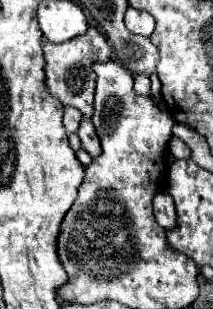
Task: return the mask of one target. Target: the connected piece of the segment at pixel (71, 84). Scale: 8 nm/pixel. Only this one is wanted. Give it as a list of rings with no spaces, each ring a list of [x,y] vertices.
[[[89,28],[85,36],[73,40],[73,42],[65,42],[65,44],[45,42],[43,54],[45,54],[45,76],[47,76],[49,92],[55,98],[59,98],[65,106],[75,106],[75,108],[79,108],[83,112],[83,116],[91,116],[93,114],[93,96],[95,96],[95,72],[93,72],[91,66],[95,62],[107,62],[107,60],[111,60],[111,46],[107,44],[105,36],[97,28]]]

